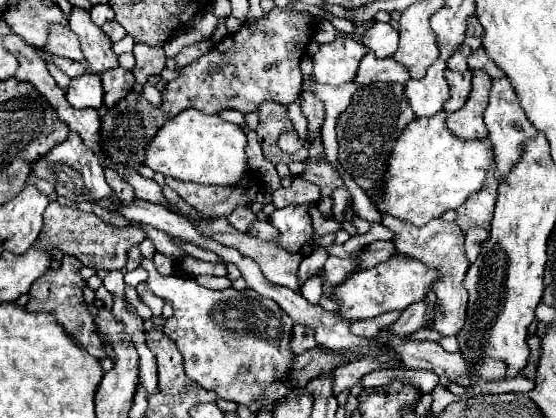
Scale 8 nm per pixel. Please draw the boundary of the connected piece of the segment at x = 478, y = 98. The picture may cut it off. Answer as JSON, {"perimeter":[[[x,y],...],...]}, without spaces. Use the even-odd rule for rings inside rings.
{"perimeter":[[[473,72],[473,88],[467,104],[447,114],[447,128],[453,136],[461,140],[481,140],[487,136],[487,128],[483,122],[483,112],[489,104],[491,78],[485,72]]]}

